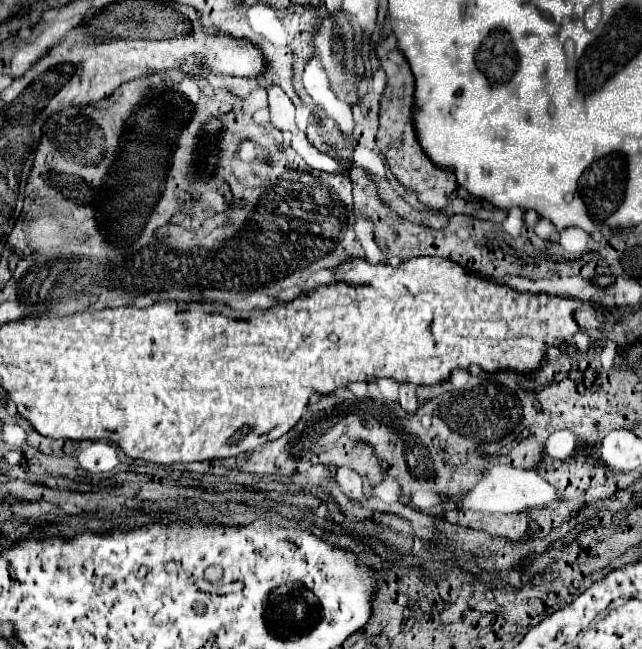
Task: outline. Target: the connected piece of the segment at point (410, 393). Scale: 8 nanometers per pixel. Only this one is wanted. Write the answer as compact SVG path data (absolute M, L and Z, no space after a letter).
M401 383L399 385L399 403L401 407L407 411L407 413L415 413L415 409L419 407L419 401L417 401L417 393L415 393L415 387L409 383Z

